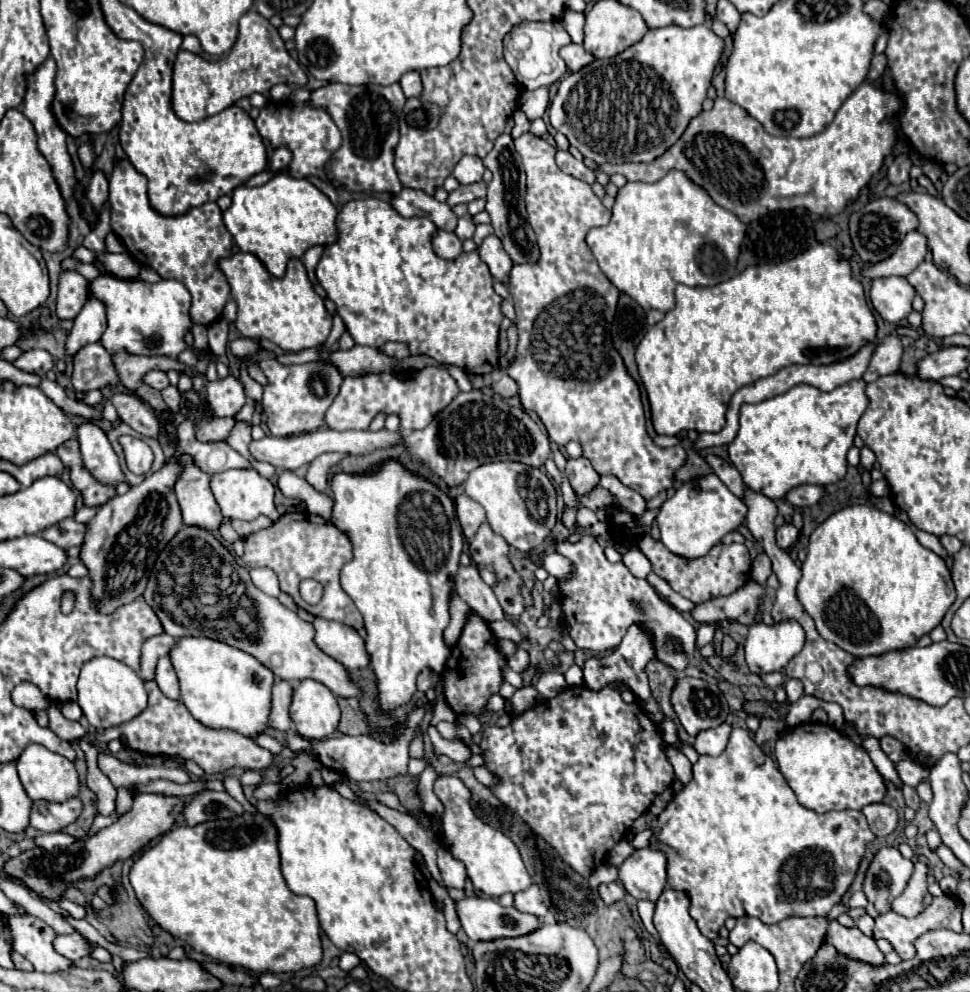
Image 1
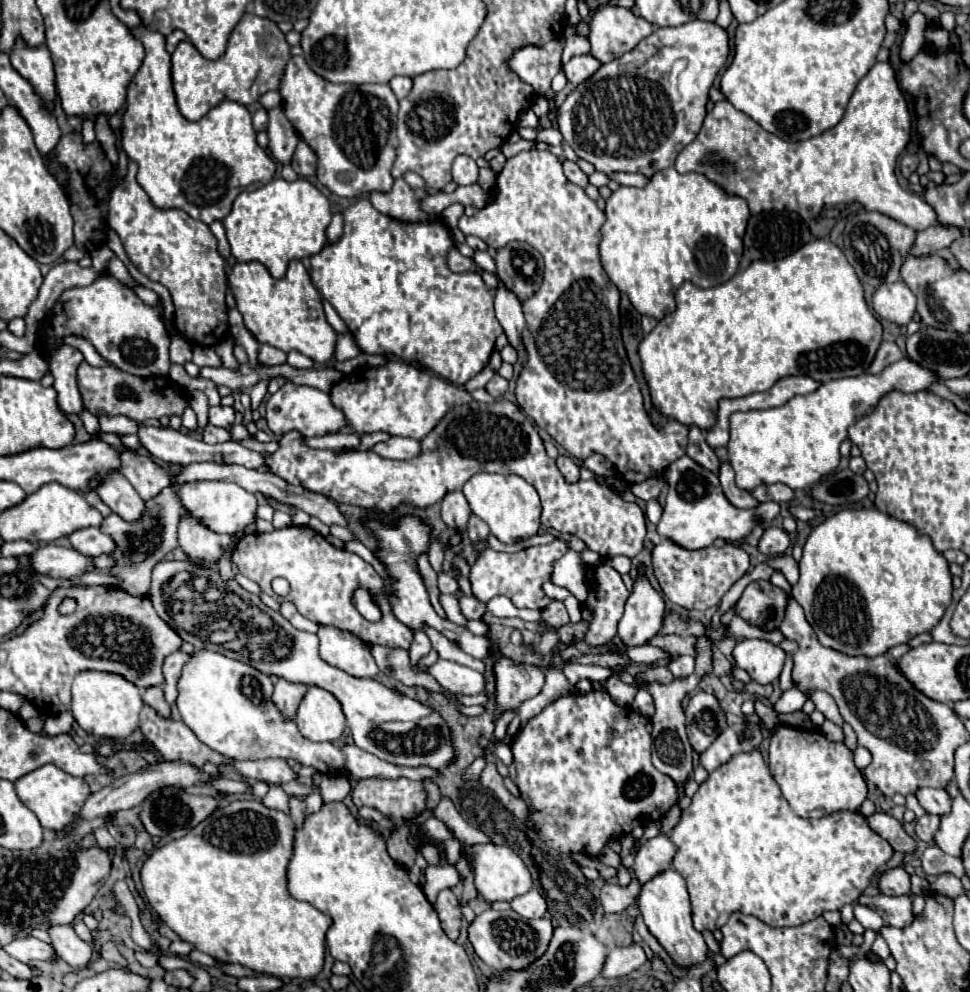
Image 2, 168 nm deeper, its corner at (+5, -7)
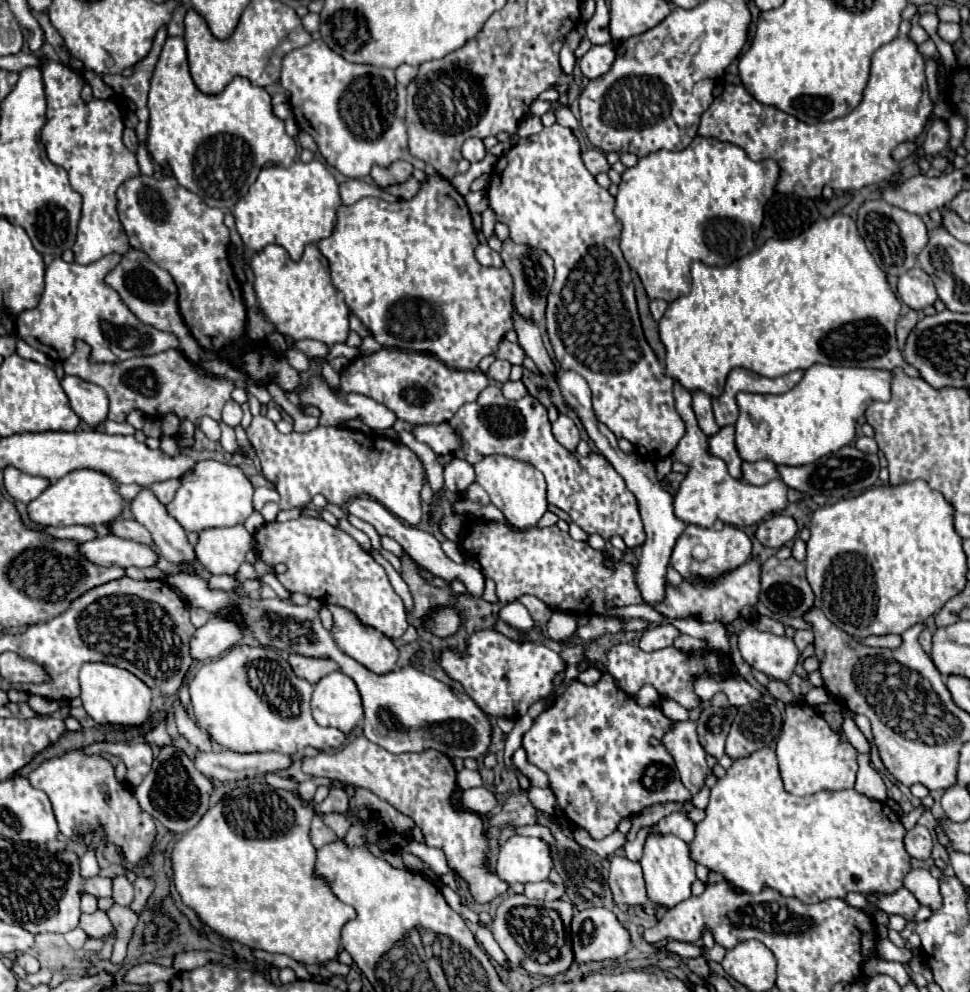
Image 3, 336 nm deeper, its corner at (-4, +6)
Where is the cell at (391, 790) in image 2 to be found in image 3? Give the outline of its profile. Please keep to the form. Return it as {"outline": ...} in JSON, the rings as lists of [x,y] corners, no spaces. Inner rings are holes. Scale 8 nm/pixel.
{"outline":[[[356,736],[348,742],[348,746],[334,754],[320,752],[314,758],[304,758],[302,770],[314,776],[336,778],[342,784],[368,788],[378,798],[390,802],[398,812],[412,818],[422,830],[426,846],[440,848],[446,854],[450,870],[466,880],[474,900],[494,900],[496,896],[508,892],[508,884],[488,868],[490,850],[480,814],[462,810],[452,800],[456,792],[456,768],[444,754],[436,750],[390,754],[366,736]]]}

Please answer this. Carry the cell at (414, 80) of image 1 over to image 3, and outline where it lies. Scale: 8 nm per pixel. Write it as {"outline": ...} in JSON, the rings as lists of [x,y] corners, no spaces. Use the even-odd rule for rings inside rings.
{"outline":[[[402,64],[402,66],[398,66],[398,68],[396,68],[396,80],[398,80],[400,84],[404,84],[404,86],[406,86],[410,80],[414,80],[416,72],[418,72],[418,68],[416,68],[416,66]]]}

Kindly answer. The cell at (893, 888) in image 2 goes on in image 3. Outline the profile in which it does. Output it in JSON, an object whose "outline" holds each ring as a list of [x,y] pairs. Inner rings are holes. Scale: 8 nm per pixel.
{"outline":[[[910,870],[910,874],[904,880],[904,886],[916,896],[916,900],[922,906],[928,906],[930,910],[940,908],[940,882],[932,878],[928,870]]]}

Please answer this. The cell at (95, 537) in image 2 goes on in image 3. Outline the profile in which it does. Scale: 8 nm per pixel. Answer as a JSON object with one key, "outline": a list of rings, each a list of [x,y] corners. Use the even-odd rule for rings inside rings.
{"outline":[[[116,520],[114,522],[114,530],[112,534],[120,536],[120,538],[128,538],[134,542],[142,542],[142,544],[152,544],[152,536],[150,532],[136,520]]]}

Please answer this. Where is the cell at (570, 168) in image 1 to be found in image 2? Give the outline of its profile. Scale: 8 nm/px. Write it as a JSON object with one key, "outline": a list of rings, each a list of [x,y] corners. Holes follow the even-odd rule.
{"outline":[[[563,161],[563,171],[565,171],[565,177],[571,181],[571,183],[575,183],[575,185],[579,185],[579,187],[587,187],[587,175],[579,169],[579,165],[577,163],[573,163],[573,161]]]}

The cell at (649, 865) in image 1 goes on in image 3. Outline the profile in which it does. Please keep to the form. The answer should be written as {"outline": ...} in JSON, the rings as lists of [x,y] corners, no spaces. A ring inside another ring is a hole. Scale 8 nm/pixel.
{"outline":[[[686,810],[672,812],[670,816],[662,818],[662,820],[656,824],[656,830],[658,830],[660,834],[674,834],[674,836],[682,838],[684,842],[692,842],[692,840],[694,840],[694,828],[696,828],[696,824],[688,818]]]}

